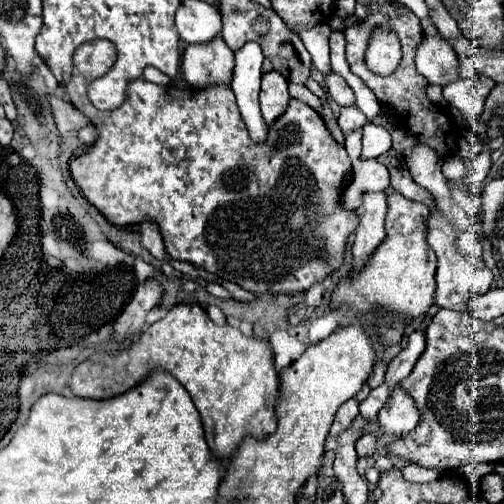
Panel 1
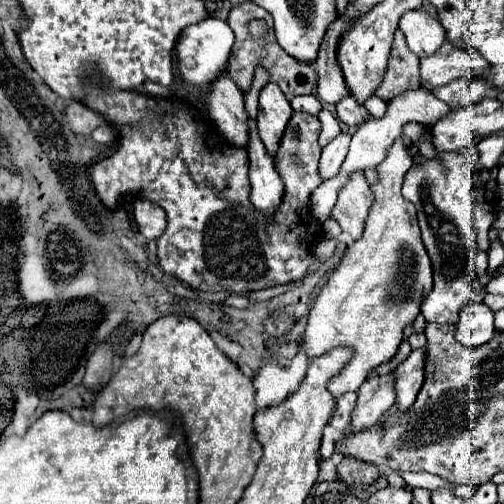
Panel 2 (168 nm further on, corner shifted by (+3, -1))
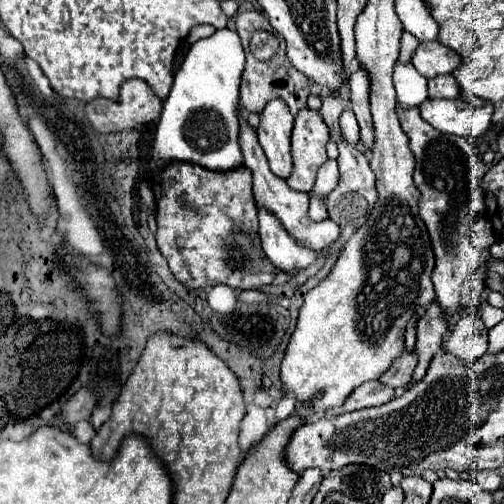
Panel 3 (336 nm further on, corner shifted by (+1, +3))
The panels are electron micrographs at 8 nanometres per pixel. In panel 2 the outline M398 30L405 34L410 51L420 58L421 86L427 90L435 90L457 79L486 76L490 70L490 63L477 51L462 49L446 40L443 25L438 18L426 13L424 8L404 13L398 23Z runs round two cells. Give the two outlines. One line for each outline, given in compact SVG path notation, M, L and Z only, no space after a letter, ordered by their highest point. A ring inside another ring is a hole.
M424 8L414 9L413 11L404 13L398 23L398 30L401 30L405 34L407 47L418 58L428 57L432 53L436 53L446 41L445 28L443 28L438 18L426 13Z
M446 40L431 56L420 58L421 86L435 90L456 81L486 76L490 63L475 50L462 49Z

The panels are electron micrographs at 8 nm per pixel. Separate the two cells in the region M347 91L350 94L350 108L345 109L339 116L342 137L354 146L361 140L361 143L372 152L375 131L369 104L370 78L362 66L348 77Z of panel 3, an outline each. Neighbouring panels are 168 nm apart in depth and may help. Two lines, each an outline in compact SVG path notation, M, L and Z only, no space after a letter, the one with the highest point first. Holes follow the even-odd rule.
M360 66L348 77L347 91L350 94L350 109L355 115L360 130L360 140L370 152L375 141L375 131L370 113L370 78Z
M347 108L341 112L341 116L339 116L339 127L340 131L342 131L342 137L345 139L345 141L350 142L350 144L354 146L359 143L360 130L352 109Z

